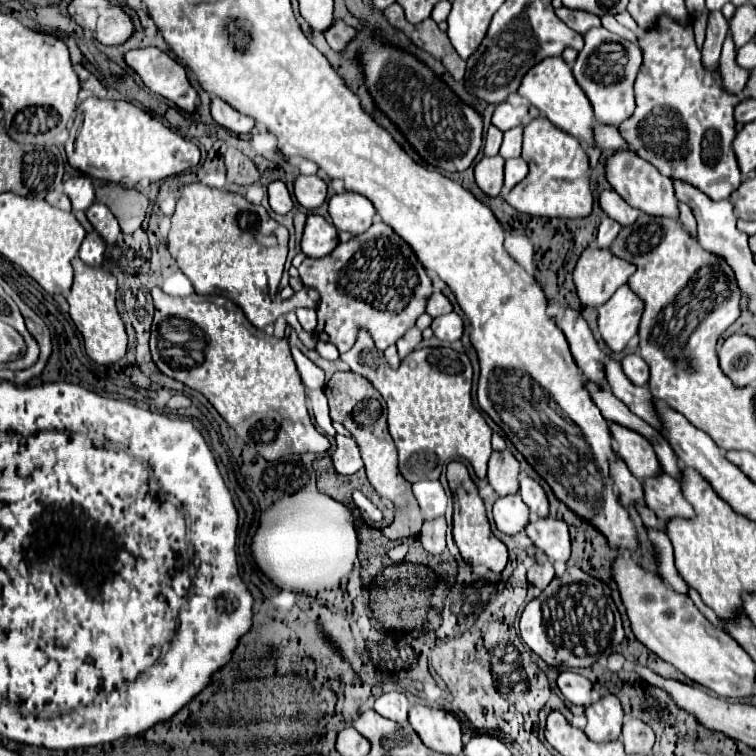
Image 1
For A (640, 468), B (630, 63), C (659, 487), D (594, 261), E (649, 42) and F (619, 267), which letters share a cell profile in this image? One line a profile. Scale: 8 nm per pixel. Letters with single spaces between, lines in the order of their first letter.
A
B
C
D F
E

